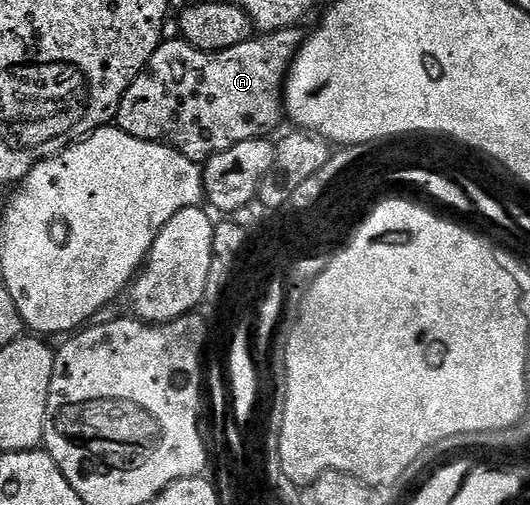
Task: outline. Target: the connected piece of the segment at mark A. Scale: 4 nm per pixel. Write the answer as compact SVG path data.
M291 27L275 33L263 33L219 53L201 53L181 39L163 40L152 59L142 68L140 76L122 96L116 118L117 128L136 139L170 145L180 151L180 155L199 163L206 162L220 151L228 151L228 147L236 147L236 143L265 138L284 121L286 74L290 72L290 64L304 40L304 33L300 30Z

